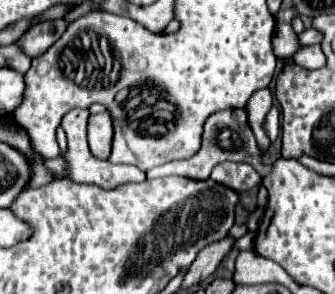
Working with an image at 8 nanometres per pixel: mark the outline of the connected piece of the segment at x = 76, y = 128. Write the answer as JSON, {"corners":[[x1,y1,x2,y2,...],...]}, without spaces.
{"corners":[[72,109,62,119,65,119,65,133,67,136,66,152,62,152,62,158,66,162,66,178,72,182,86,182,86,184,96,184,104,190,118,188,120,184,130,184,130,182,144,182,146,174,134,166,124,166,124,164,112,164,108,160,100,160,92,156,88,142,86,142,86,124,88,124,90,112,87,109]]}

